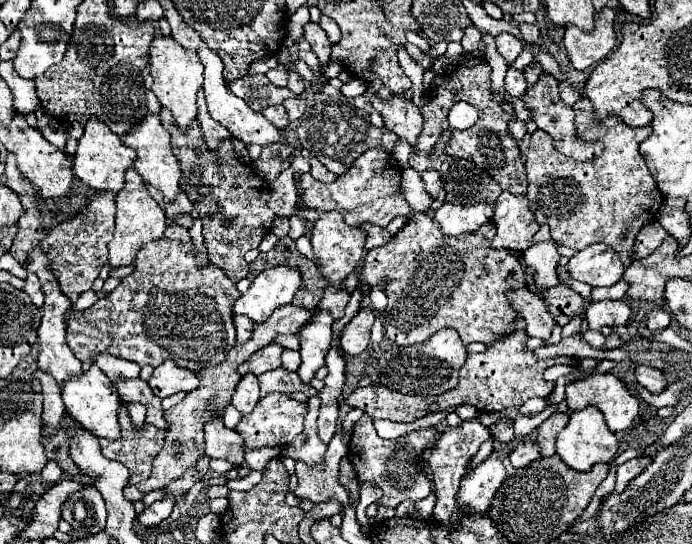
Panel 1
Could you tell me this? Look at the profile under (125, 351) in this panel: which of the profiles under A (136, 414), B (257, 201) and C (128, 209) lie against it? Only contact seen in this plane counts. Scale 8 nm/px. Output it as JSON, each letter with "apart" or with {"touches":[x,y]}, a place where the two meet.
{"A":"apart","B":{"touches":[223,271]},"C":{"touches":[151,242]}}

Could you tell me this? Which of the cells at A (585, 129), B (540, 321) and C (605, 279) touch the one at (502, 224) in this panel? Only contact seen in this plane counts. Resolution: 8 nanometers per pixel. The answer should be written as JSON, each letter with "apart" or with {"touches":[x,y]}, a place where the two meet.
{"A":{"touches":[531,211]},"B":"apart","C":"apart"}

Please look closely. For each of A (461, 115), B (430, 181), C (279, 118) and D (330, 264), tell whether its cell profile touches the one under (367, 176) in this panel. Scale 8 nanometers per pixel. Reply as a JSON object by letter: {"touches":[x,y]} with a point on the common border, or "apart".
{"A":"apart","B":"apart","C":"apart","D":{"touches":[342,217]}}

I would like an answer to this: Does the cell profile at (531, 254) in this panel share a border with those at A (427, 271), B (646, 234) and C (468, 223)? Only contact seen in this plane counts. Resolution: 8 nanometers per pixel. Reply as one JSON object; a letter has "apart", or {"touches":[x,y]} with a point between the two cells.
{"A":{"touches":[521,259]},"B":"apart","C":"apart"}

